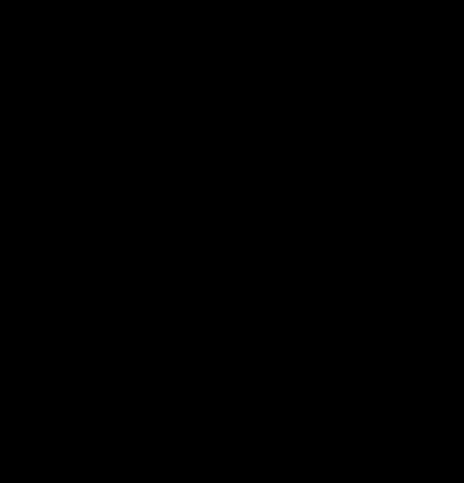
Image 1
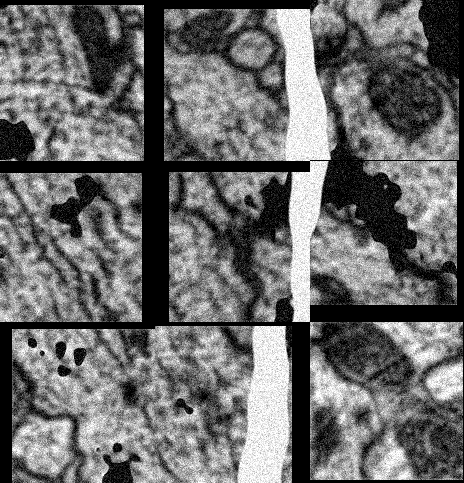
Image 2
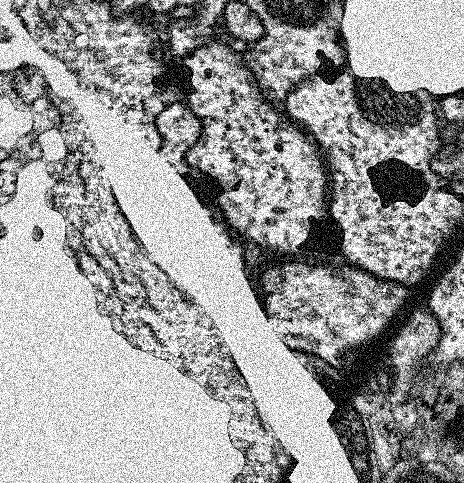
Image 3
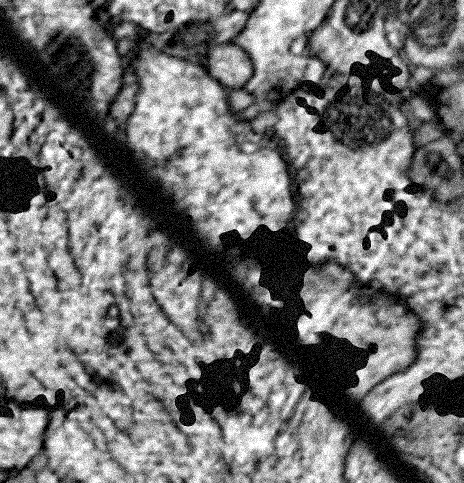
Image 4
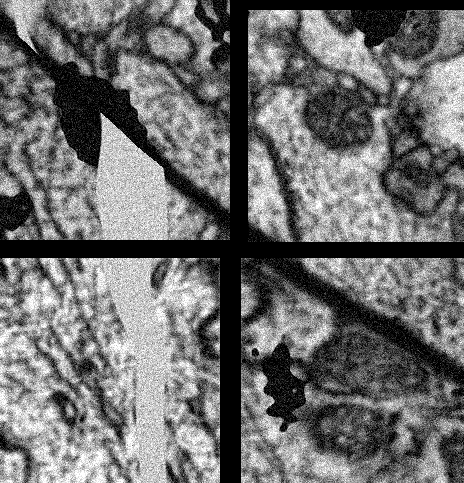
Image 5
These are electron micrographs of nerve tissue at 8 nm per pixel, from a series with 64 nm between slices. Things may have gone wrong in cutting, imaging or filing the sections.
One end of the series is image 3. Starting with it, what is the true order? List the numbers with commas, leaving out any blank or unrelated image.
3, 5, 4, 2

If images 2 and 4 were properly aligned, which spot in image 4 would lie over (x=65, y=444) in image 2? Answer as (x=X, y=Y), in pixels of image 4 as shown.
(x=36, y=435)

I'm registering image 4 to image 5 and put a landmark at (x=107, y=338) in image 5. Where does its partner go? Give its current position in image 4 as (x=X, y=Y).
(x=145, y=314)

